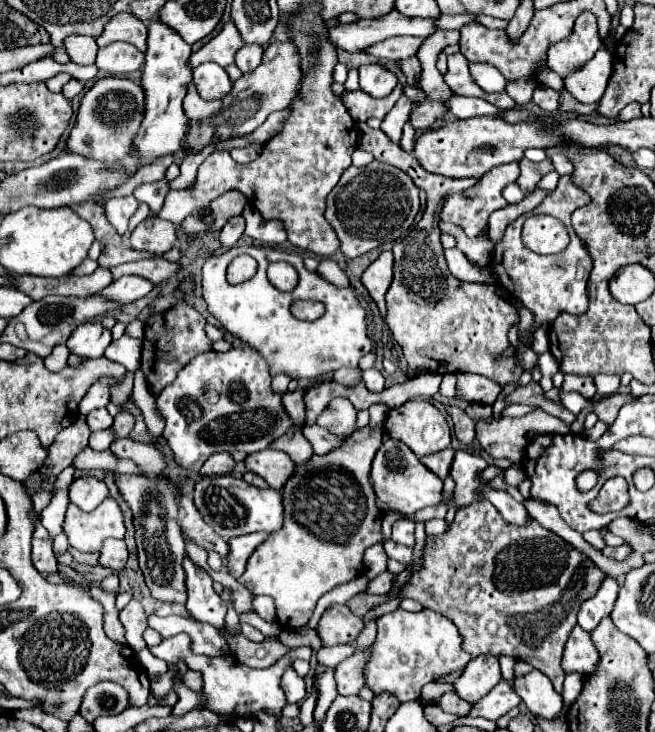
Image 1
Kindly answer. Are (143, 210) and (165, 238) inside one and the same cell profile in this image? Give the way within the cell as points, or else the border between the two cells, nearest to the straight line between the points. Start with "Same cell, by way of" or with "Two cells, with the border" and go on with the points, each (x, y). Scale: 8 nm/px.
Two cells, with the border (129, 233), (132, 233), (152, 213)

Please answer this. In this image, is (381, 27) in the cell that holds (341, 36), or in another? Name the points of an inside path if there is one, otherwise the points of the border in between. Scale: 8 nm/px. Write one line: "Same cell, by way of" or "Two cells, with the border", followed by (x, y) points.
Same cell, by way of (362, 34)

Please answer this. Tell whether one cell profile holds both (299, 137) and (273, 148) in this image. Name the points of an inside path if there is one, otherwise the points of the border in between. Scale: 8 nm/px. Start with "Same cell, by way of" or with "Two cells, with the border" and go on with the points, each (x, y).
Same cell, by way of (287, 144)

